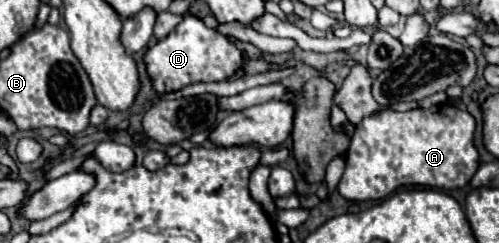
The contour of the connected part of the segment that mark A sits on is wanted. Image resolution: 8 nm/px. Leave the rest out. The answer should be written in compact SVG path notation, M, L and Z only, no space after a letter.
M438 104L430 110L384 110L376 116L366 116L352 134L338 192L346 200L364 202L382 200L400 186L430 186L440 190L464 188L478 170L474 128L474 118L466 110L450 104Z

